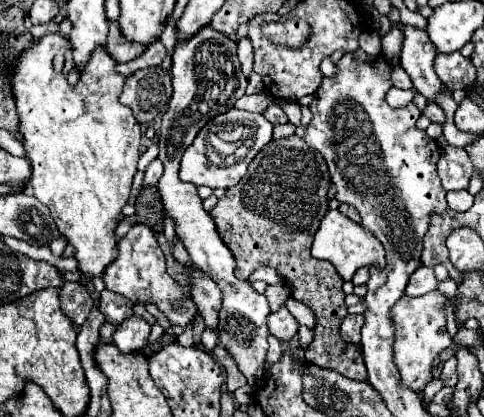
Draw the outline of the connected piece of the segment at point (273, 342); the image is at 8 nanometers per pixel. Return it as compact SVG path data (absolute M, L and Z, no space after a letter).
M270 334L268 337L268 343L269 348L264 364L274 364L274 362L277 362L280 359L280 356L282 354L281 342Z

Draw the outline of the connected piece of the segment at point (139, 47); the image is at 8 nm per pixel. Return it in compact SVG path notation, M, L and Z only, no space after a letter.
M112 22L108 38L106 38L106 46L108 46L108 54L112 54L116 58L116 62L130 62L130 60L138 58L140 54L144 54L144 50L148 48L144 44L126 40L118 28L118 22Z

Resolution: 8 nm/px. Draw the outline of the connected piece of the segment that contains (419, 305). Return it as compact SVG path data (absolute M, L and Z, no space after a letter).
M432 290L418 298L404 296L392 308L392 318L396 318L394 362L400 370L402 382L416 392L432 380L432 360L452 344L452 338L446 332L446 304L450 304L450 298L446 298L440 290Z

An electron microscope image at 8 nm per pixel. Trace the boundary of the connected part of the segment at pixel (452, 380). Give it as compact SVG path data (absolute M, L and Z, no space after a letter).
M448 358L444 362L444 368L442 368L442 374L440 374L440 380L444 382L444 386L450 386L454 388L456 382L458 382L458 376L456 376L456 358Z

